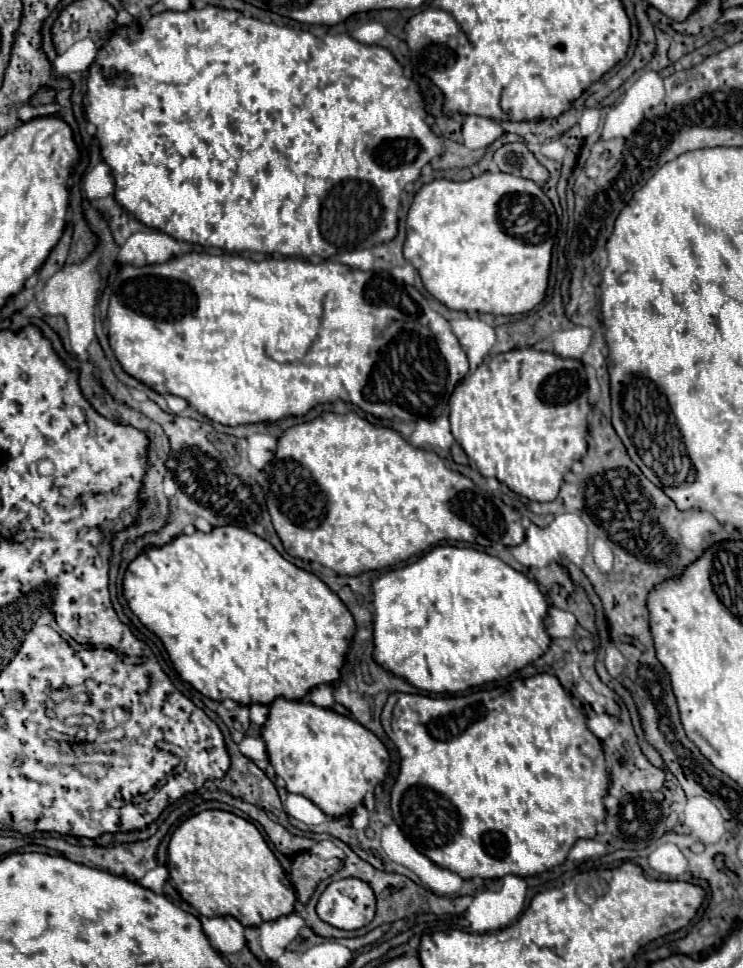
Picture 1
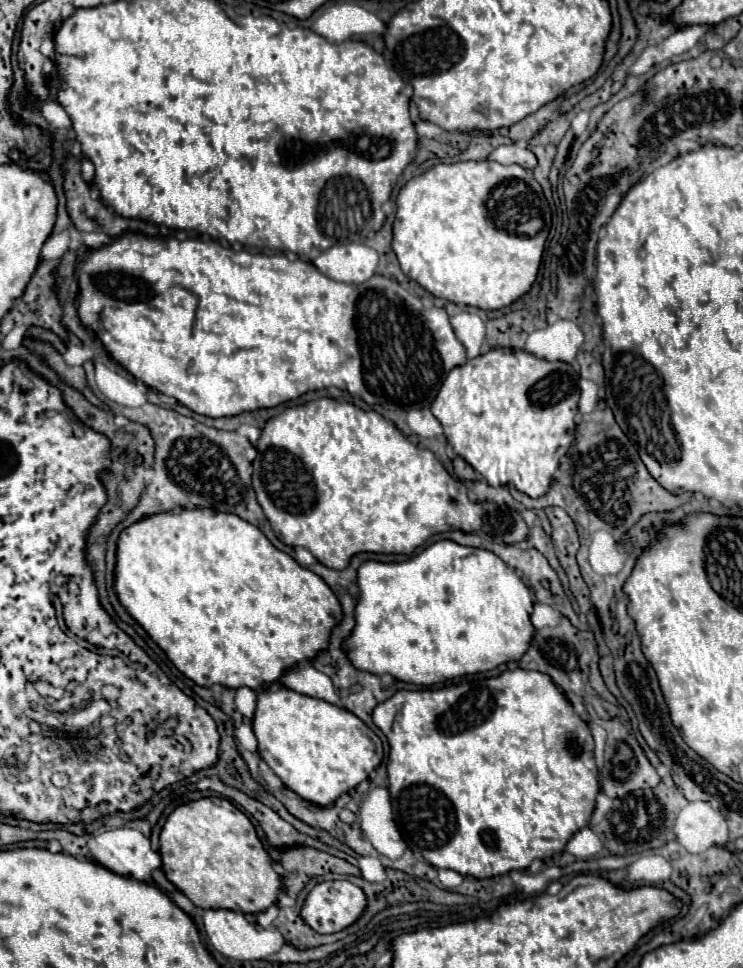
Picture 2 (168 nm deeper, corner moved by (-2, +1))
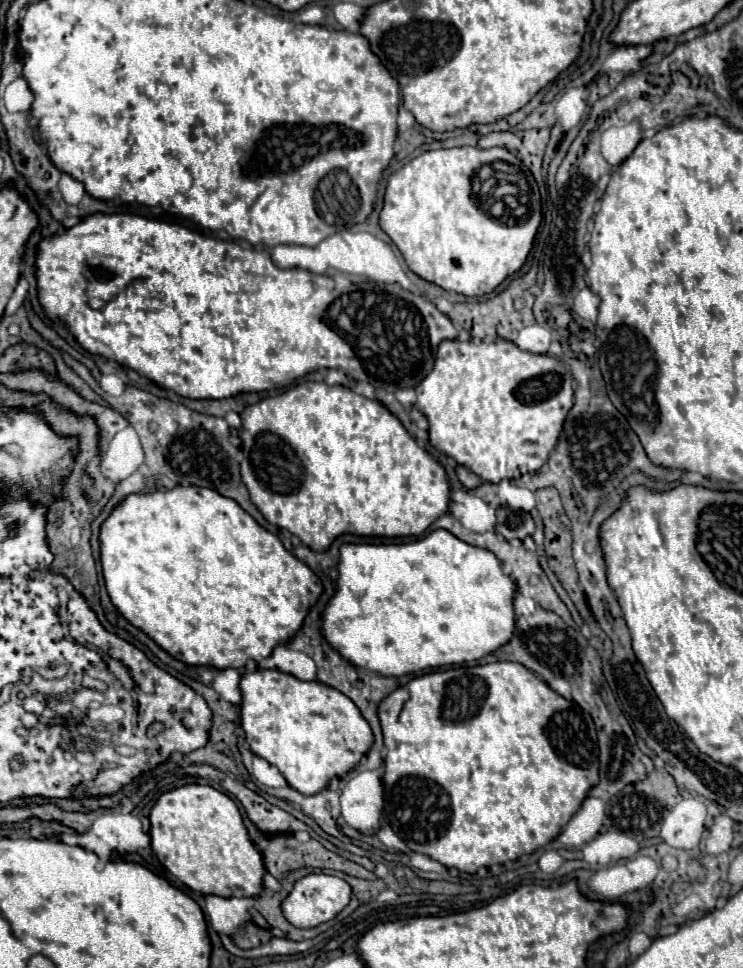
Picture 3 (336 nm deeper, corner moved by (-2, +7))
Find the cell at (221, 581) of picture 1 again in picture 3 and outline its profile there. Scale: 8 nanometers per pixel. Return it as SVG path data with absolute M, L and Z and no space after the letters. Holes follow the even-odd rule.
M176 487L172 491L154 491L154 493L134 493L128 495L114 511L112 515L102 523L100 527L100 557L104 567L104 581L108 595L114 603L114 607L138 629L142 629L148 637L152 637L164 651L168 651L174 659L186 663L186 665L212 665L214 669L242 669L250 659L260 663L264 657L270 657L274 647L280 643L288 643L290 637L294 637L296 631L304 625L304 619L316 599L322 595L324 587L320 579L312 573L312 569L298 561L292 553L288 553L282 545L282 541L260 527L236 501L228 497L220 497L220 493L212 489L200 489L200 487Z

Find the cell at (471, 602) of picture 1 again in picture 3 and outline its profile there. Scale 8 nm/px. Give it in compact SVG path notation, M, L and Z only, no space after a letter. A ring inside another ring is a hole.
M436 529L428 533L422 539L410 541L410 543L348 543L340 549L340 565L338 565L340 577L338 577L338 591L330 599L326 611L324 611L324 637L328 637L328 643L348 661L352 661L356 667L380 673L380 675L392 675L400 677L406 673L416 673L424 669L438 669L438 667L450 667L450 665L462 665L470 661L478 661L486 657L488 653L496 651L498 647L506 645L512 639L512 633L516 629L516 613L514 613L514 597L516 597L516 583L512 577L508 577L502 571L502 563L498 557L482 547L474 547L470 543L460 541L446 529Z

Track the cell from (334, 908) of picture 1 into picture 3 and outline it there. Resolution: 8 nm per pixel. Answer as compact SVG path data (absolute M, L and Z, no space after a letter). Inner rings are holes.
M310 873L294 883L292 893L282 903L282 911L284 911L284 917L294 927L312 929L320 923L334 919L350 903L350 897L352 897L352 887L344 879L334 877L334 875L326 875L326 873Z

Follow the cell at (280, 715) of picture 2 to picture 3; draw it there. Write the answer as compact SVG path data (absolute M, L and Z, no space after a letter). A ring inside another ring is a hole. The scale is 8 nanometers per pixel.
M258 669L254 673L242 675L240 693L242 693L240 721L252 753L278 767L278 771L286 777L288 785L304 795L320 793L322 789L328 787L328 783L334 777L348 775L374 743L372 729L358 711L358 707L344 693L324 683L300 681L288 673Z

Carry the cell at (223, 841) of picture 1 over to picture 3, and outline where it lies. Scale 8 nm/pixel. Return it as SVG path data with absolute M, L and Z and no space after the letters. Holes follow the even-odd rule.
M210 785L178 787L174 791L160 795L156 805L152 807L150 823L152 823L150 837L154 855L174 877L178 877L192 891L218 897L258 897L262 893L266 873L264 859L248 835L238 805L226 793Z

